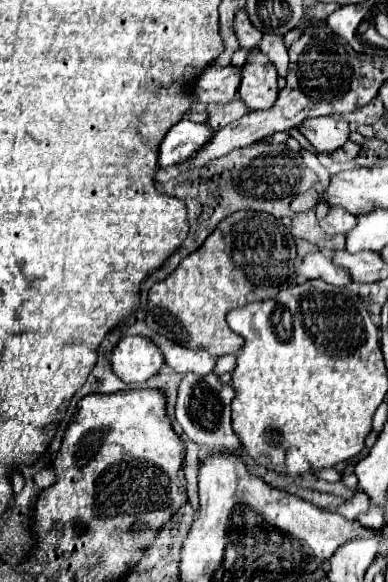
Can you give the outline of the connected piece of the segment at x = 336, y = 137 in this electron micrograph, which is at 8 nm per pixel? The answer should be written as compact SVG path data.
M310 118L300 124L300 132L312 144L318 154L332 154L336 148L344 146L350 136L350 124L342 118Z

